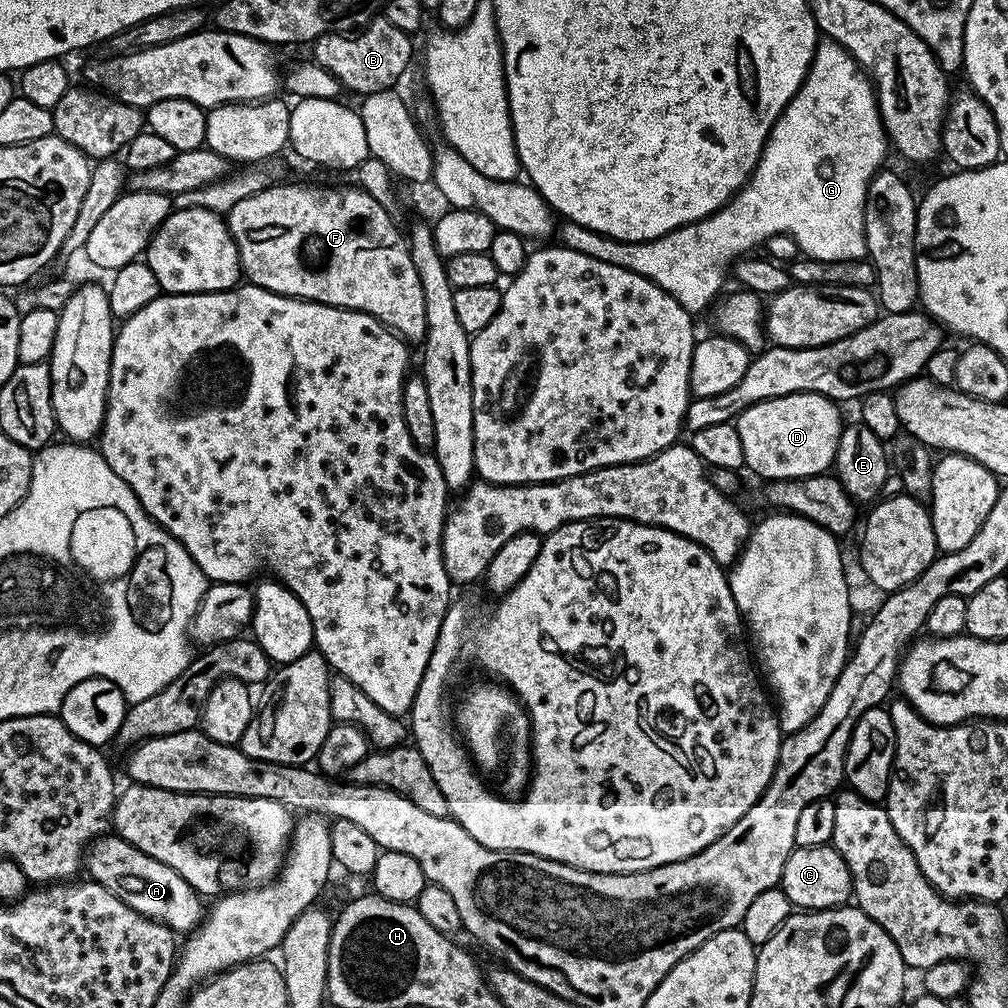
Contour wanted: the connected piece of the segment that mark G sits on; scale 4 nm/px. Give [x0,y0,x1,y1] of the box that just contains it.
[558,38,890,314]

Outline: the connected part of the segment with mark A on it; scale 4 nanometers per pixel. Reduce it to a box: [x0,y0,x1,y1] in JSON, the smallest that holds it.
[82,834,206,934]

